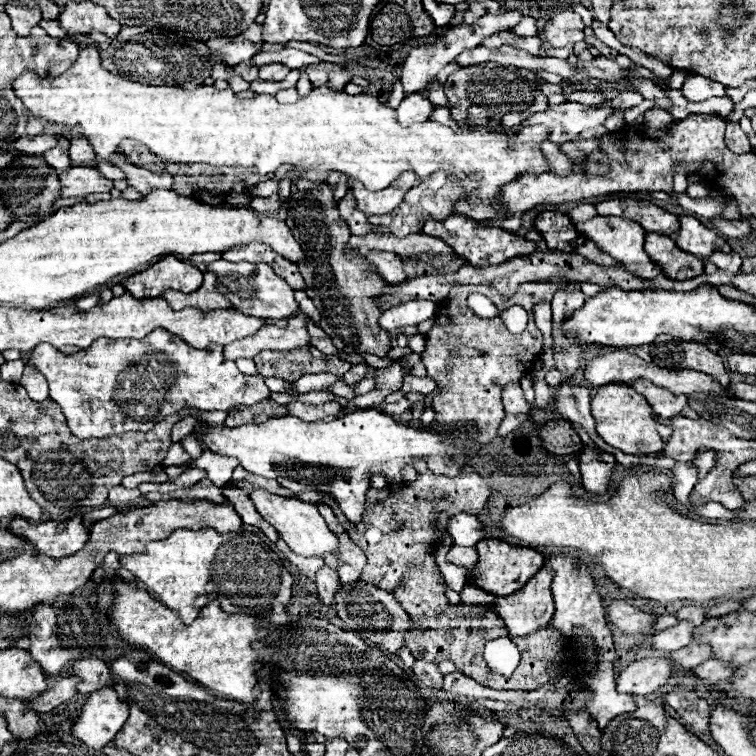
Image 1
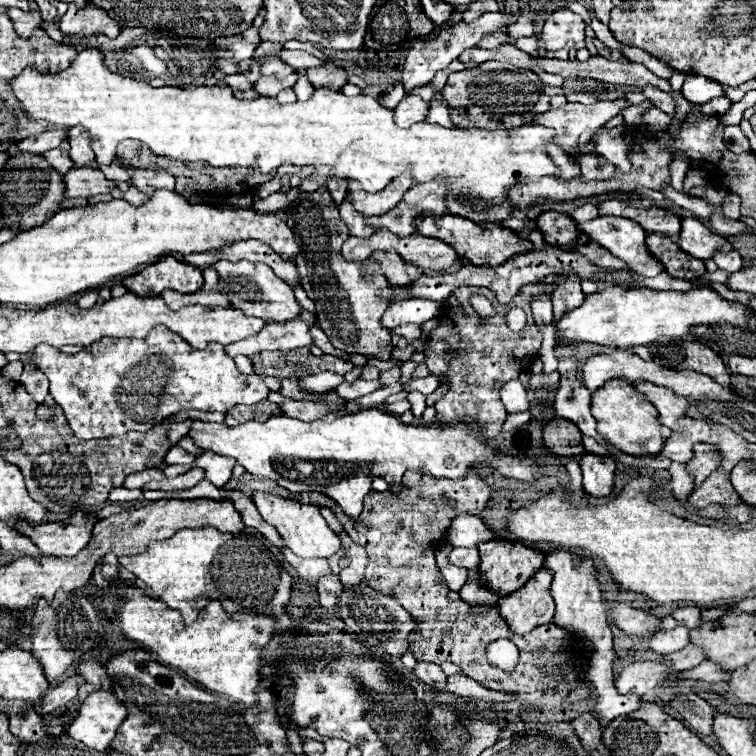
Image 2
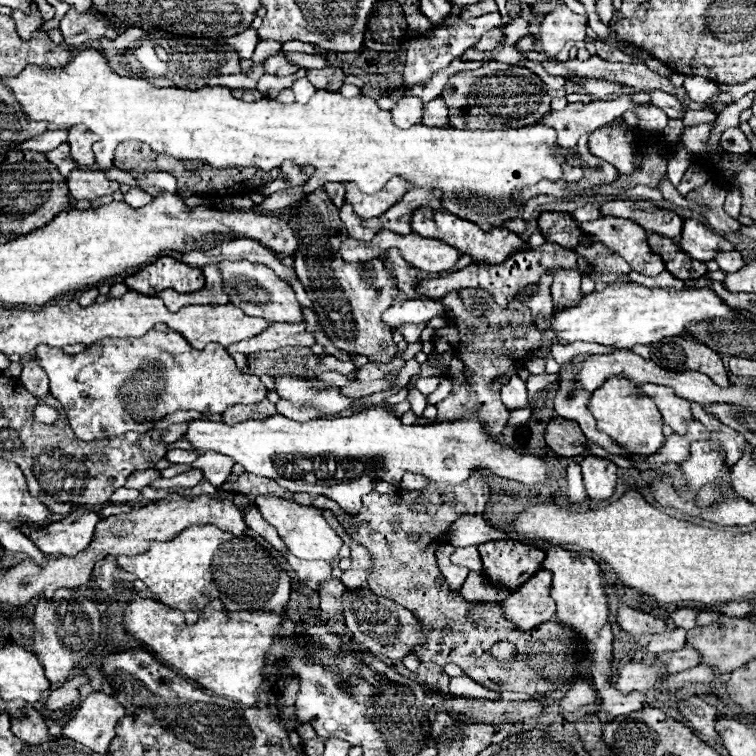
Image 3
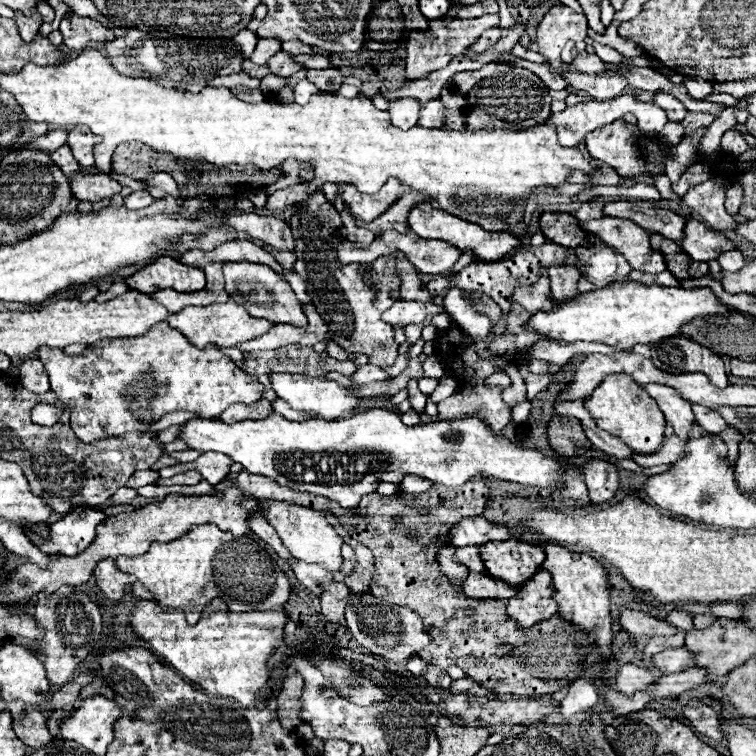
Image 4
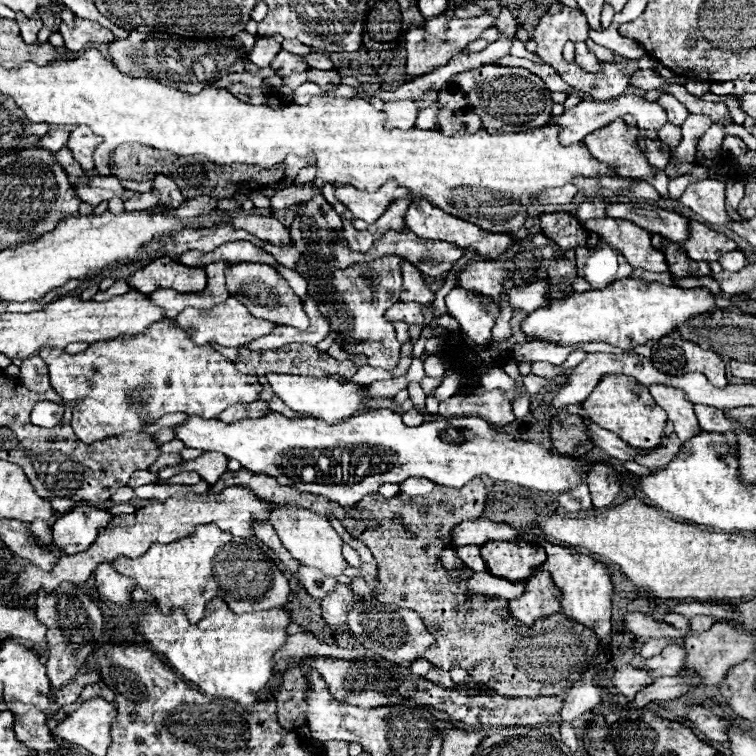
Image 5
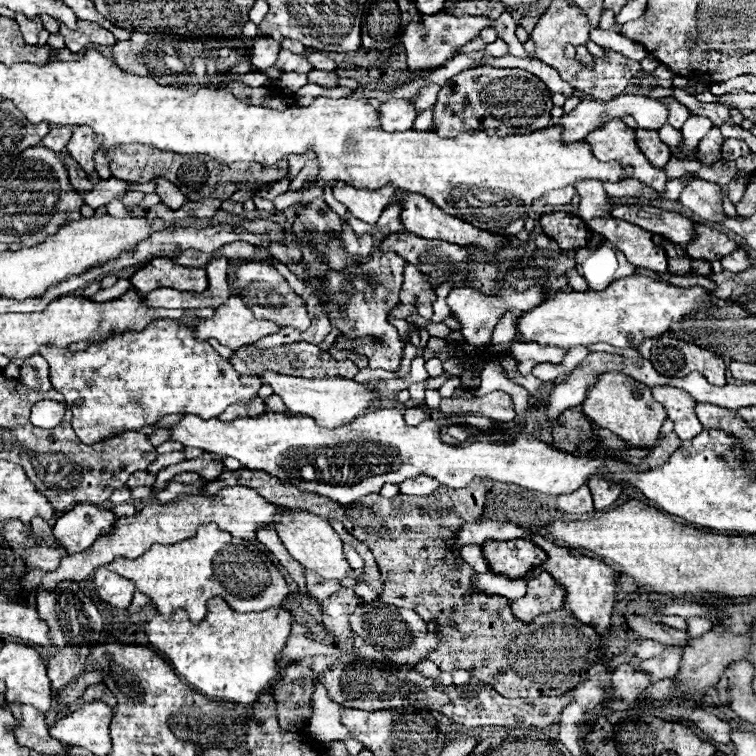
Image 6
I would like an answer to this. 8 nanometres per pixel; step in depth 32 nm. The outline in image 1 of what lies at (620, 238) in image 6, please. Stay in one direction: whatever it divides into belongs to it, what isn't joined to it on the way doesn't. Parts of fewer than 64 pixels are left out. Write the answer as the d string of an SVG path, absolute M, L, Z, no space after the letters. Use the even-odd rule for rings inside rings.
M596 216L588 222L578 222L576 230L586 234L590 240L596 242L596 246L600 250L604 250L612 258L620 260L628 272L634 272L640 278L654 278L662 272L660 266L646 254L646 250L644 250L646 230L642 226L636 226L636 222L624 222L624 218L600 218L600 216Z

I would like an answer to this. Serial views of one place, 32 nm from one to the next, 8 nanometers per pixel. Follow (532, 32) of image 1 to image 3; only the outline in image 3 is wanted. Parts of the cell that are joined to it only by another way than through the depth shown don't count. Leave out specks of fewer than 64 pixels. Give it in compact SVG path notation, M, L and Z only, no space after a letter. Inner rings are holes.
M516 18L510 26L508 26L508 34L504 36L504 40L496 46L498 50L504 46L514 46L522 36L528 34L528 22L524 18Z

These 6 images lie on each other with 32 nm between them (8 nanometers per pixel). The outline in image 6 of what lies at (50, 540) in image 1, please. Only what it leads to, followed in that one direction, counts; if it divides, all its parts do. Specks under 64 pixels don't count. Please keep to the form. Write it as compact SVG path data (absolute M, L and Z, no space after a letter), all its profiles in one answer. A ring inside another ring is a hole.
M80 504L58 518L54 524L54 536L66 546L68 554L76 554L90 548L98 536L110 534L114 522L116 516L110 508Z

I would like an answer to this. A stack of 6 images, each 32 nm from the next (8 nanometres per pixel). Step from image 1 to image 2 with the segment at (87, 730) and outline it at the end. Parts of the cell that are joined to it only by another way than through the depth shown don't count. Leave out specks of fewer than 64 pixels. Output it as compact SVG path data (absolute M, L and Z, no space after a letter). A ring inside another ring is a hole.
M98 690L82 702L78 716L64 732L96 752L106 752L124 718L126 706L120 704L112 692Z

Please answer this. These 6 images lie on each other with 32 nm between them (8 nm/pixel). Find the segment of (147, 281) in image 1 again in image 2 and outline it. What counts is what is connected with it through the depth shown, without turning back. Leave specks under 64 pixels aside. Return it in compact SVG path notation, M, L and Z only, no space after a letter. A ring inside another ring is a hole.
M164 256L156 264L144 268L140 274L124 278L122 284L138 296L158 296L168 288L190 294L202 288L204 278L200 268L178 262L172 256Z

